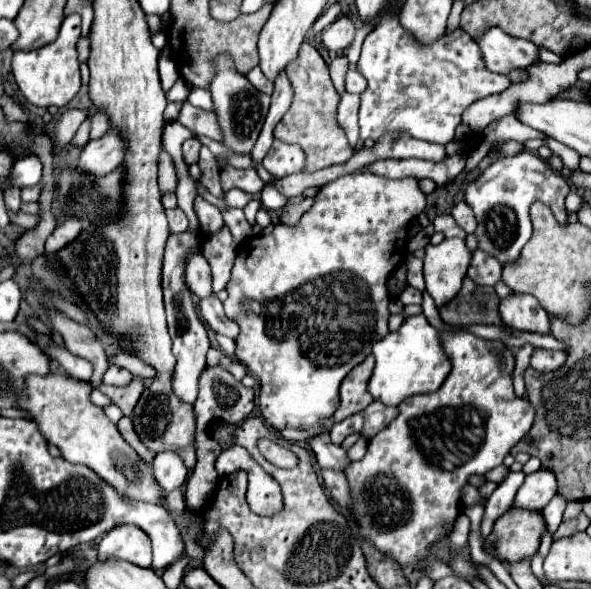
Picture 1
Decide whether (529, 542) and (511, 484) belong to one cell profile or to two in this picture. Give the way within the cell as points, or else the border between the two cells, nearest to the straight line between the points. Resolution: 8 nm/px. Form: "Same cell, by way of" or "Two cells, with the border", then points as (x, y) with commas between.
Two cells, with the border (486, 545), (489, 535), (493, 532), (495, 521), (514, 506)

